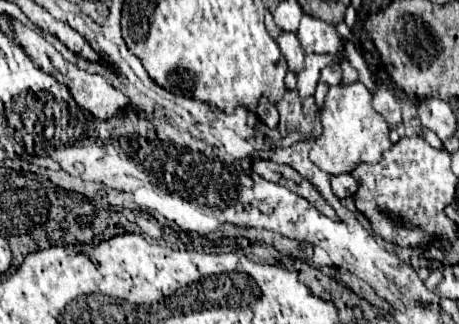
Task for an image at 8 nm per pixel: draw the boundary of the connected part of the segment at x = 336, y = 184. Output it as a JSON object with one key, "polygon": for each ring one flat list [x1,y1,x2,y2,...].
{"polygon":[[338,174,338,176,332,176,332,192,342,200,342,198,348,198,348,196,354,196,354,192,358,190,358,184,356,180,350,176,350,174]]}

